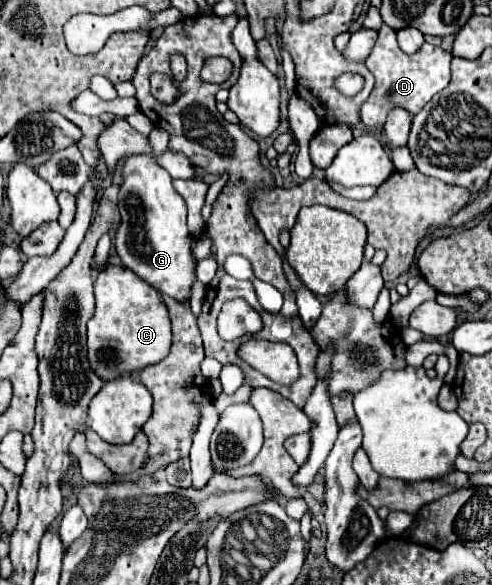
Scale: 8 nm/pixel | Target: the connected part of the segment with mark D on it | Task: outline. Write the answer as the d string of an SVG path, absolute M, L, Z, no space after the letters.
M382 25L378 29L378 41L366 59L366 67L374 73L376 83L368 101L360 109L360 121L366 127L382 129L392 107L404 107L408 113L416 115L434 97L434 93L440 93L450 83L450 59L452 53L446 53L430 43L424 43L414 55L406 55L396 43L396 31L388 25Z

